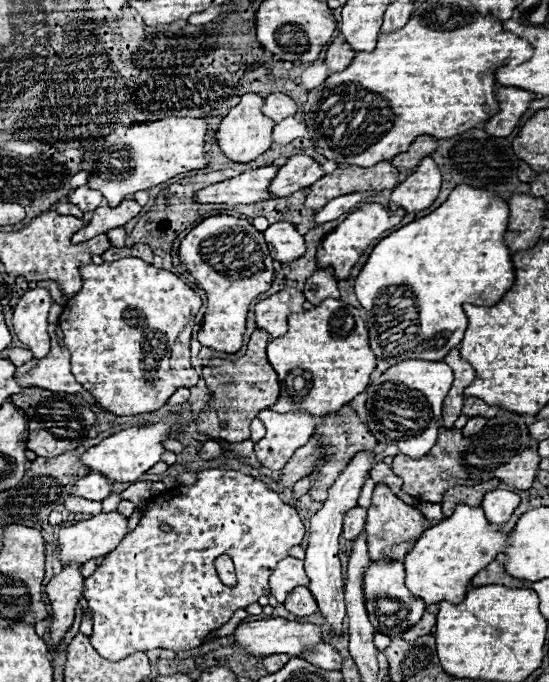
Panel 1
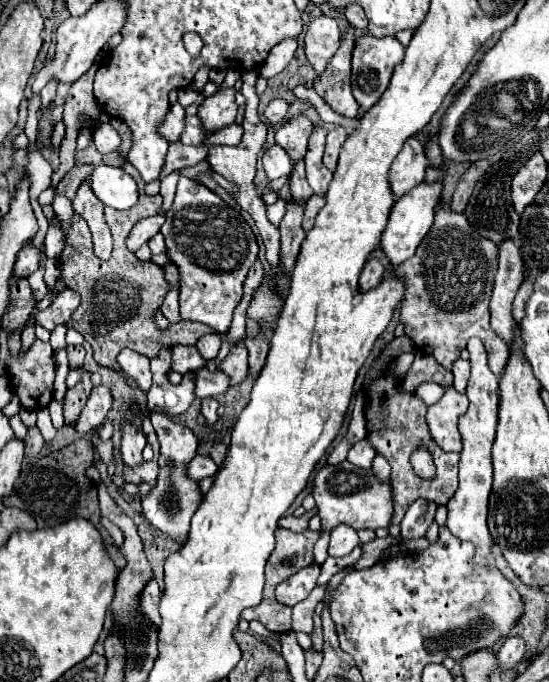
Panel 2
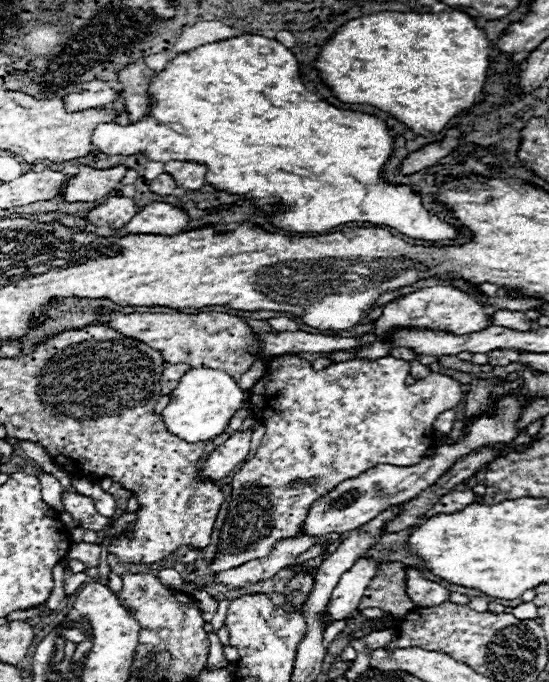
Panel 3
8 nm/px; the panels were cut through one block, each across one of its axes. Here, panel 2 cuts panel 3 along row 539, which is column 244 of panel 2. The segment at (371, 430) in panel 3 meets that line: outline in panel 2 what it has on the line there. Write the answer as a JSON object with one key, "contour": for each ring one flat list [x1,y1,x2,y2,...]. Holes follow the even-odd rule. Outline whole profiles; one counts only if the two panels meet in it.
{"contour":[[180,178,176,198,172,208,164,214,166,224,162,226,162,234,166,238,166,254,168,258,176,264,180,272,180,314,182,320,194,320,202,322,216,332,226,332,232,322,234,308,242,300,242,284,246,280,248,270,258,258,258,244,252,234,252,228,246,224,246,220,224,204,214,192,210,192,206,186,190,180,190,178]]}

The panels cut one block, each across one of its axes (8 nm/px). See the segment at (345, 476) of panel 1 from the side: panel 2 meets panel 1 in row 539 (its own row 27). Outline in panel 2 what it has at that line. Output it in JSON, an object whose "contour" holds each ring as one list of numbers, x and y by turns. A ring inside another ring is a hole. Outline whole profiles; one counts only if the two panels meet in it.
{"contour":[[330,16,314,18,306,32,306,58,320,74,340,46,338,22]]}

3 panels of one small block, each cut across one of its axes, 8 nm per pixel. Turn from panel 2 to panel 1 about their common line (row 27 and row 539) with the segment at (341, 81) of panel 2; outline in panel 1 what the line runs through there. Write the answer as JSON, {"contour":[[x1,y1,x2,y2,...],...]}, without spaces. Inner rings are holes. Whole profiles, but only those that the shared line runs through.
{"contour":[[352,508,346,512,344,516,344,538,352,540,354,536,358,536,362,530,364,530,364,522,366,522,366,510,364,508]]}

